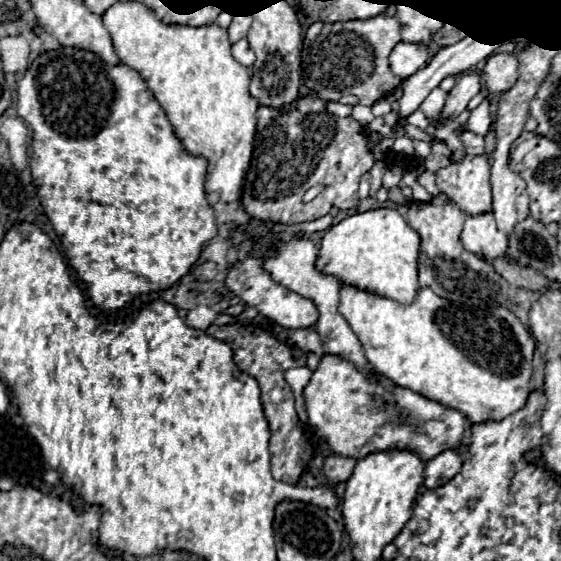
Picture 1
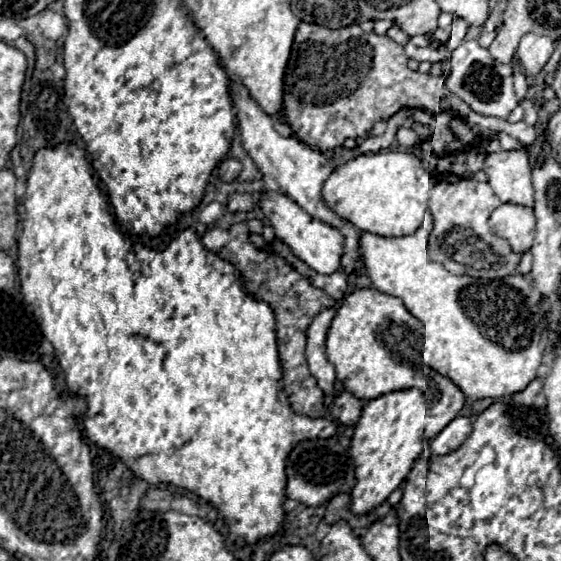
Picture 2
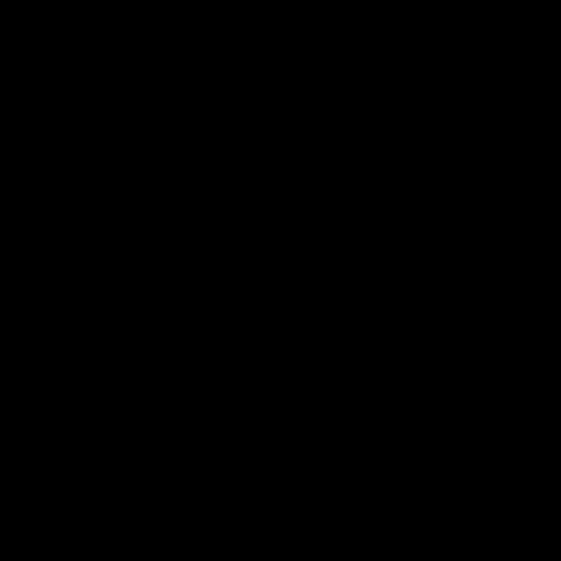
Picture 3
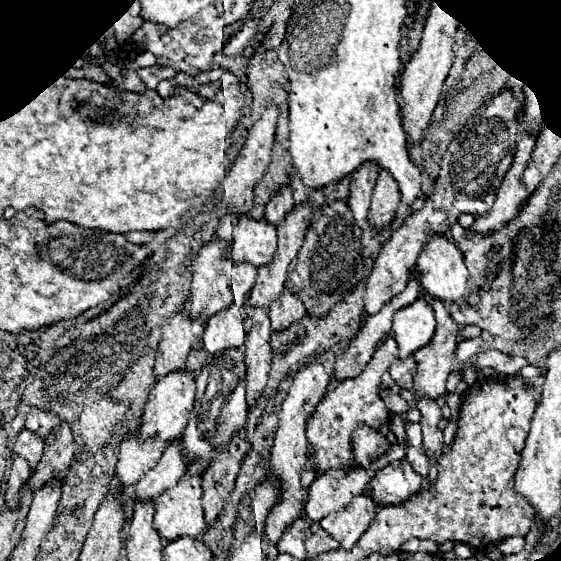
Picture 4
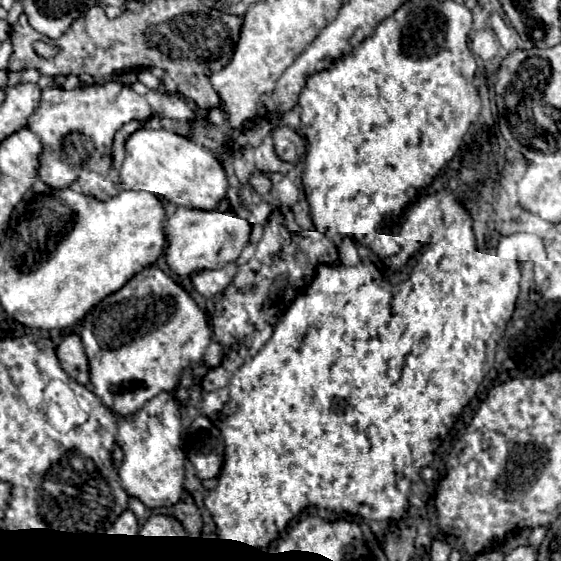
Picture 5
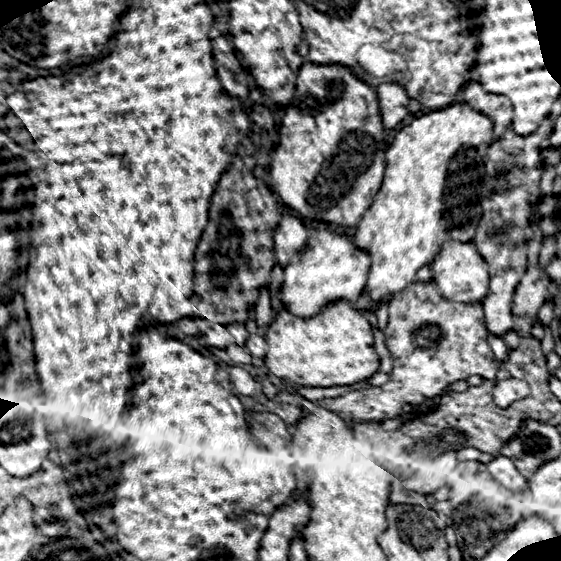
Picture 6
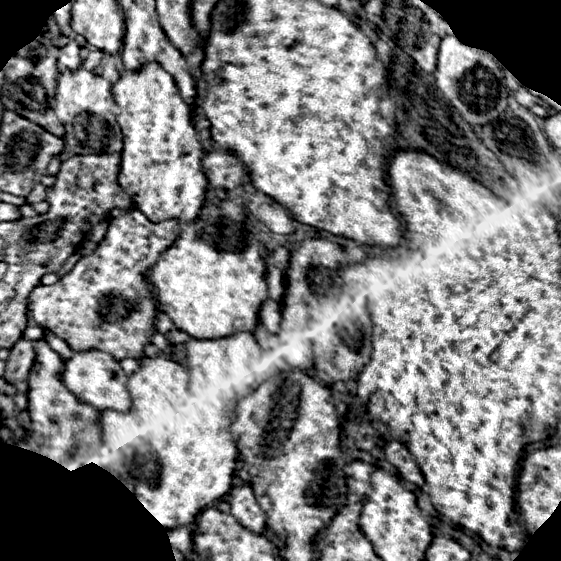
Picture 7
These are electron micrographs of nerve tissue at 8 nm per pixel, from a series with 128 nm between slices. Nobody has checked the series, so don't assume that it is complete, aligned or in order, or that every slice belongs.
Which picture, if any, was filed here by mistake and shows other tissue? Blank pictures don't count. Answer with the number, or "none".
4

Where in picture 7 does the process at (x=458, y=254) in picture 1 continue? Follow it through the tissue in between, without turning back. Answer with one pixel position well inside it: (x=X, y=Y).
(x=104, y=303)

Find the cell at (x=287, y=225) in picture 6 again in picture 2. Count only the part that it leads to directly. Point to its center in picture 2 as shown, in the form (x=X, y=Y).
(x=335, y=285)

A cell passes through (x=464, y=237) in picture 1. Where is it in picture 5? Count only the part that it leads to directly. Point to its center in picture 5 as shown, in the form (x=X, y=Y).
(x=19, y=157)

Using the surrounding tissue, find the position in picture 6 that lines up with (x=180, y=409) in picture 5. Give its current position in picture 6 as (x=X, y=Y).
(x=268, y=101)

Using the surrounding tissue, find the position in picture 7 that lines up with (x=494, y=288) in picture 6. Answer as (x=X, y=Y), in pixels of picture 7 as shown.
(x=44, y=365)

